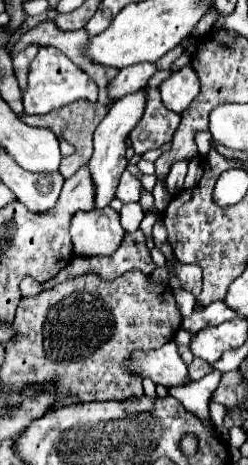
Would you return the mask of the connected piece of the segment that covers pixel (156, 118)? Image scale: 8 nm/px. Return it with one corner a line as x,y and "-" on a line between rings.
151,89
145,115
129,135
135,153
141,156
146,151
157,149
163,143
167,143
177,125
179,125
179,115
175,111
165,109
159,91

